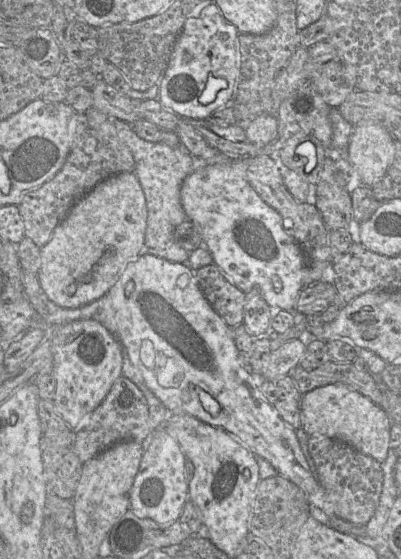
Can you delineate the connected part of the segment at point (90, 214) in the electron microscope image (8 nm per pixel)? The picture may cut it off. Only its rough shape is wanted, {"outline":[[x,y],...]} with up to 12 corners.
{"outline":[[133,172],[85,193],[40,249],[47,297],[78,308],[144,252]]}

